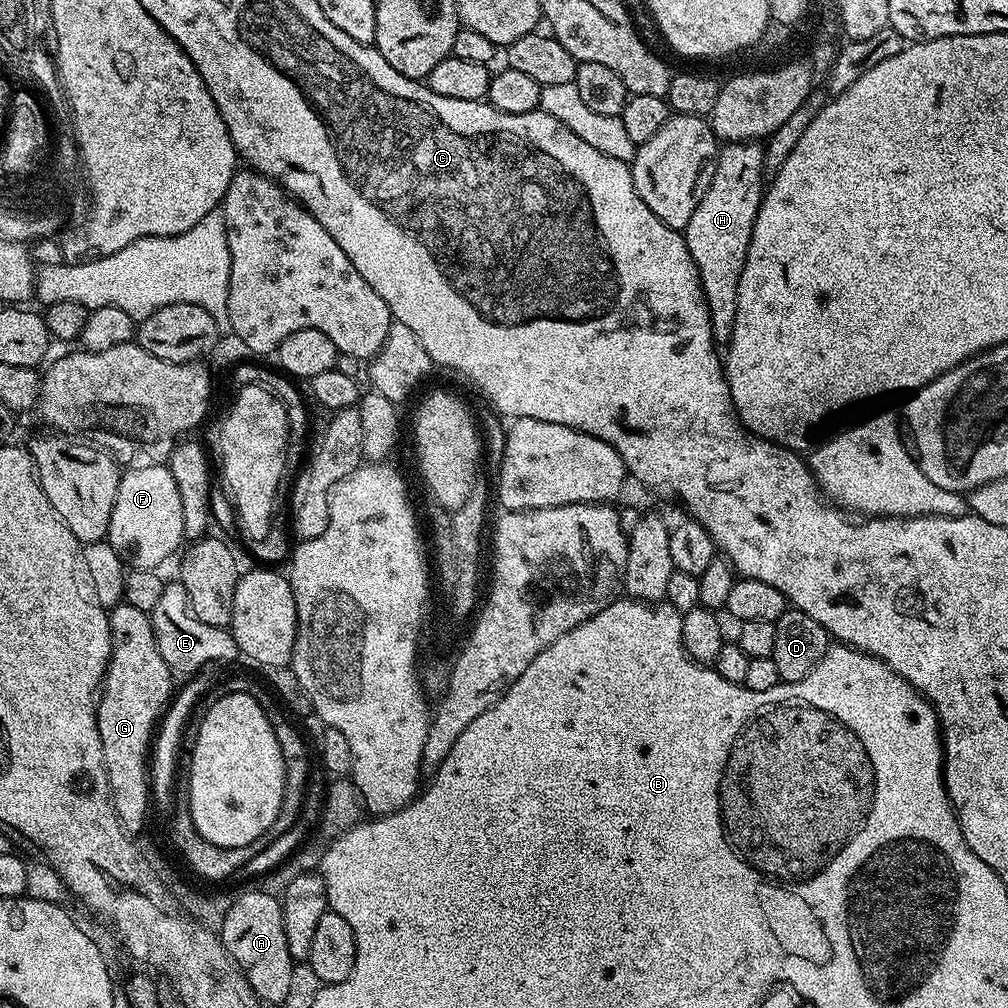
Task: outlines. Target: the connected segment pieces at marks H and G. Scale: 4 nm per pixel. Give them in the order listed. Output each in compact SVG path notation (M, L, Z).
M728 142L719 149L716 157L716 169L712 175L706 194L698 202L694 214L690 214L690 222L684 227L684 241L690 250L690 258L694 258L694 266L698 266L698 278L702 282L702 294L710 310L712 337L717 345L727 345L730 334L734 330L734 314L738 310L738 278L742 274L742 266L746 262L746 250L750 250L750 234L754 230L754 218L760 209L760 199L766 187L766 169L764 166L764 150L756 142Z
M123 602L116 605L108 613L110 630L112 631L112 658L108 664L108 673L104 676L102 691L96 706L98 734L102 738L102 754L104 765L108 771L108 785L112 791L112 804L120 825L129 834L137 834L144 828L144 819L150 807L150 749L153 747L154 733L161 722L161 717L174 696L172 679L174 673L169 668L166 658L158 654L158 646L154 638L151 615L135 606Z

